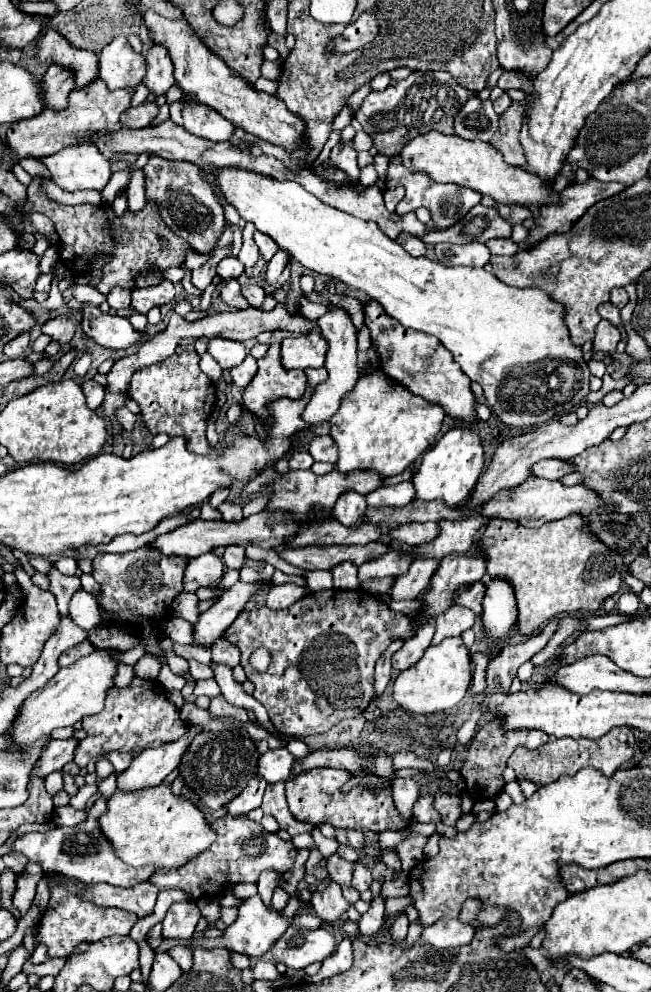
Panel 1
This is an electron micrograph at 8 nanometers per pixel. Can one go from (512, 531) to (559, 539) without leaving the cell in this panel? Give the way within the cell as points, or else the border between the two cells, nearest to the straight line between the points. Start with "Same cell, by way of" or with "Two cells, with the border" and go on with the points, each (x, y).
Same cell, by way of (532, 545)

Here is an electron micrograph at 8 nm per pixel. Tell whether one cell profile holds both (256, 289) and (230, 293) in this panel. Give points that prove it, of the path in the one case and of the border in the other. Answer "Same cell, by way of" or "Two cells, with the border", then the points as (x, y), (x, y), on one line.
Two cells, with the border (241, 282), (240, 292), (242, 293), (242, 296), (244, 296), (244, 298), (246, 298), (246, 300), (251, 304), (251, 307)

